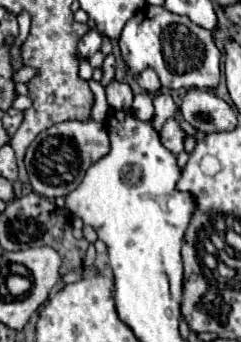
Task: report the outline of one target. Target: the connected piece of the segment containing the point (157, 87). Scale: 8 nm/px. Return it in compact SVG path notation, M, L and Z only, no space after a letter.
M146 69L138 81L138 85L146 91L146 93L152 93L152 95L158 95L162 91L162 85L160 85L160 79L158 75L152 71L152 69Z

